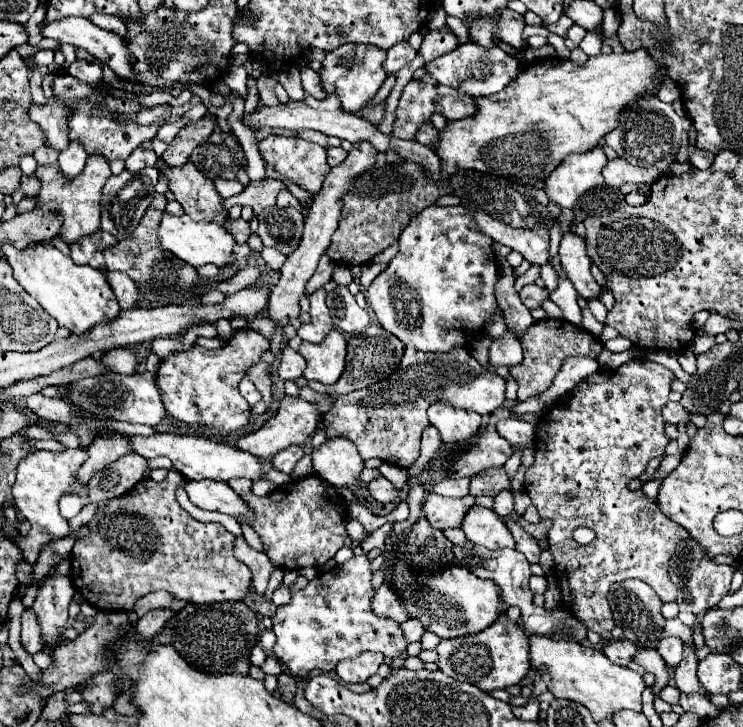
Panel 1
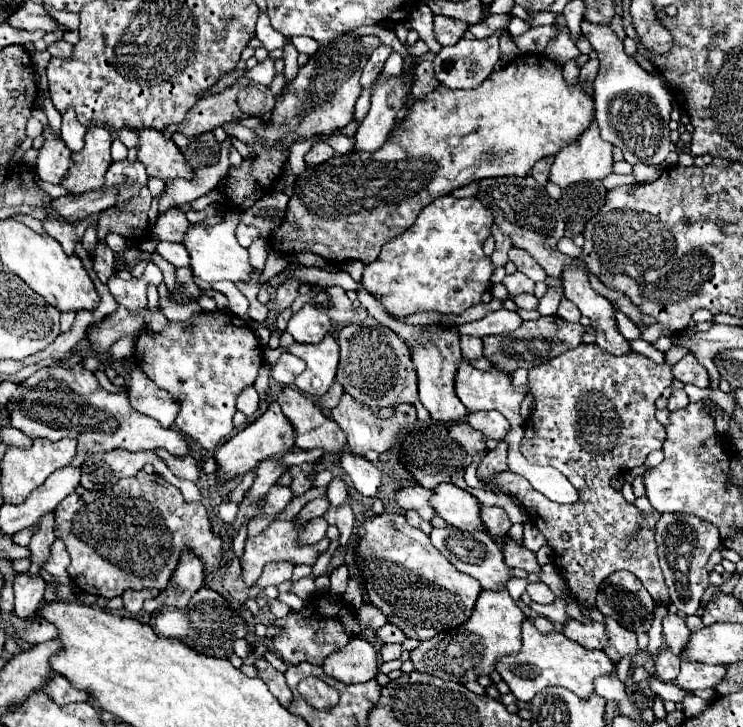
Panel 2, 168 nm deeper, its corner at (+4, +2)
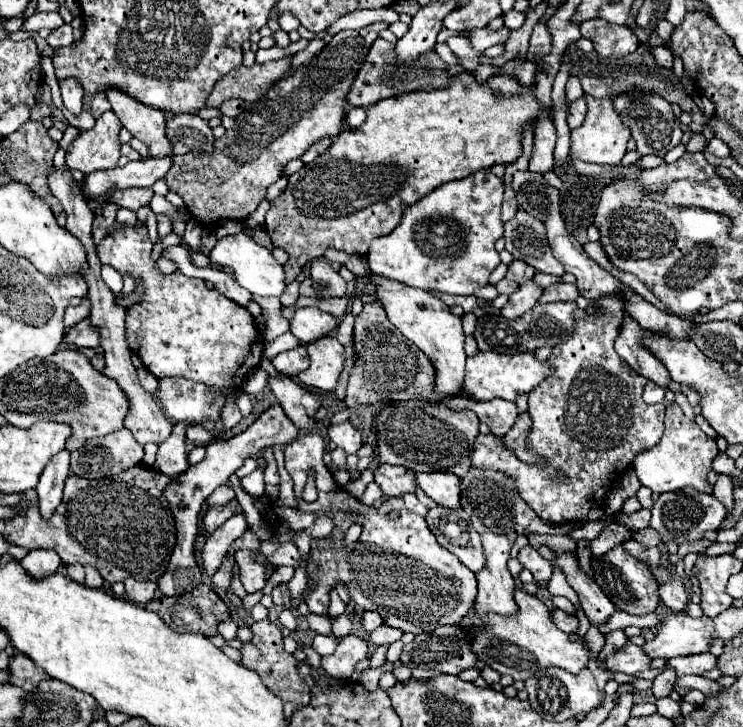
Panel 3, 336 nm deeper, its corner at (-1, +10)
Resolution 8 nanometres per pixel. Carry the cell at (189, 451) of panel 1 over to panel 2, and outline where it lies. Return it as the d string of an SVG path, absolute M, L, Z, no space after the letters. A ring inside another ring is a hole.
M74 366L72 370L66 368L42 368L36 374L32 374L28 380L24 380L22 384L18 384L18 390L14 392L14 398L10 400L10 404L6 406L8 414L10 414L10 424L18 430L22 430L24 434L28 434L30 438L48 438L52 442L62 440L62 438L74 438L78 442L78 452L72 460L72 464L80 466L86 458L88 452L110 452L110 450L130 450L130 452L140 452L140 450L168 450L172 456L176 458L184 458L188 456L190 444L188 440L172 428L162 428L160 422L138 414L130 408L128 404L128 396L126 392L106 392L104 388L98 386L98 380L94 378L94 374L90 370L86 370L84 366Z

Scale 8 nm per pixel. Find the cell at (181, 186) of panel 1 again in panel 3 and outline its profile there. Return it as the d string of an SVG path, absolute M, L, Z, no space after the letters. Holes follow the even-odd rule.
M109 88L107 100L113 112L119 116L121 124L141 142L149 146L149 156L169 156L169 140L165 136L165 116L157 108L149 108L139 100L131 100L125 92L117 92L117 88Z

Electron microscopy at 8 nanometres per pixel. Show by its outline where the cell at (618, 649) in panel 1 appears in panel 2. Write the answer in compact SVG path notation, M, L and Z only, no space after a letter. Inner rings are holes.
M568 620L566 626L562 628L564 636L568 636L570 640L576 640L578 644L582 644L584 648L590 648L590 650L604 650L606 644L608 644L608 634L606 634L606 628L604 624L596 622L596 624L580 624L576 620Z

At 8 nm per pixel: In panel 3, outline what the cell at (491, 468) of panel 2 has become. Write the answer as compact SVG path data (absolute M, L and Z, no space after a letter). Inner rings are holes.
M523 412L523 414L519 414L513 428L503 436L503 440L505 440L505 446L509 450L513 450L519 460L523 460L527 464L539 464L539 456L529 454L529 450L527 450L529 428L531 428L531 416L529 416L529 412Z

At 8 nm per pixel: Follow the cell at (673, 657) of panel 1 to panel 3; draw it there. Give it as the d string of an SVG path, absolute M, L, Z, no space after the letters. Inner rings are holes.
M669 668L669 670L663 670L663 672L653 680L653 688L651 688L653 696L655 696L655 698L665 698L665 696L669 696L669 694L673 692L675 680L677 680L675 670L671 670L671 668Z

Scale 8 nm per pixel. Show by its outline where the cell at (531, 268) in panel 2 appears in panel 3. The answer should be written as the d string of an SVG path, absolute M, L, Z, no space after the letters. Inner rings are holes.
M517 208L517 214L505 222L505 242L507 250L517 258L533 266L537 272L547 272L563 276L565 268L559 260L553 258L553 252L547 244L545 224L535 216L529 216L523 208Z

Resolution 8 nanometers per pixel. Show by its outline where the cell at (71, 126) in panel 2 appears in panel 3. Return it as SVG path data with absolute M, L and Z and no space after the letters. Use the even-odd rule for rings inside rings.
M65 78L65 80L59 80L59 88L63 94L65 108L73 114L79 114L81 112L81 98L83 98L81 84L77 84L77 80L73 80L73 78Z

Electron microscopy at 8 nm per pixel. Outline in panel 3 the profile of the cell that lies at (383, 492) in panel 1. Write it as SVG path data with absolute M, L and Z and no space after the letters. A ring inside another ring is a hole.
M339 422L339 424L329 424L327 426L327 436L329 440L335 442L335 446L343 448L347 454L355 454L361 448L361 432L349 422Z

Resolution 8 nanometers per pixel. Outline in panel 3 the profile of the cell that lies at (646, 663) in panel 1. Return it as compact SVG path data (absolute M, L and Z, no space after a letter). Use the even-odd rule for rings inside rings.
M553 552L553 556L557 560L557 566L565 574L569 586L579 594L585 616L593 626L599 628L615 612L613 602L605 596L605 592L597 586L597 582L593 582L593 578L585 574L585 570L577 562L575 552L563 552L563 554Z

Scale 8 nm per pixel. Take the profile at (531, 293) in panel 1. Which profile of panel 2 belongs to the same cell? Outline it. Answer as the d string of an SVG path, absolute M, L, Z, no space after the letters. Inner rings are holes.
M516 272L516 274L512 274L512 276L506 276L502 282L506 284L510 296L534 294L534 282L532 282L528 276L524 276L522 272Z

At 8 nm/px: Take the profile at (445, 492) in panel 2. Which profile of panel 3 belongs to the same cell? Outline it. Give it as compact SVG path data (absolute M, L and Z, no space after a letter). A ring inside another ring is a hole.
M417 472L419 488L445 508L461 508L461 480L449 472Z

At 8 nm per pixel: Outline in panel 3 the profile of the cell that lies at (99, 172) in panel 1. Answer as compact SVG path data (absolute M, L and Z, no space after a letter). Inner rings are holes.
M105 112L91 130L81 132L79 138L67 148L65 160L71 170L79 170L85 176L95 170L115 168L119 160L119 130L121 122L115 112Z

